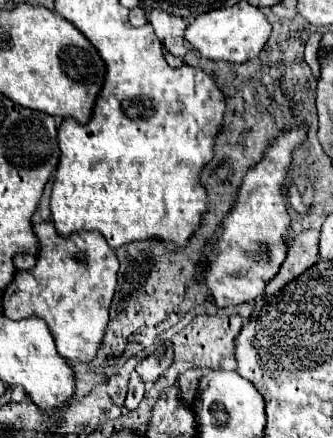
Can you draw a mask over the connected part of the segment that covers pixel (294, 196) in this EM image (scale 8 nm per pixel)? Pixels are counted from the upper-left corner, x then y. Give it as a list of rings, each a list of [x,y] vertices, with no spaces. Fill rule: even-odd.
[[[294,184],[288,189],[288,199],[293,208],[300,214],[306,214],[308,212],[309,209],[303,204],[300,193]]]

